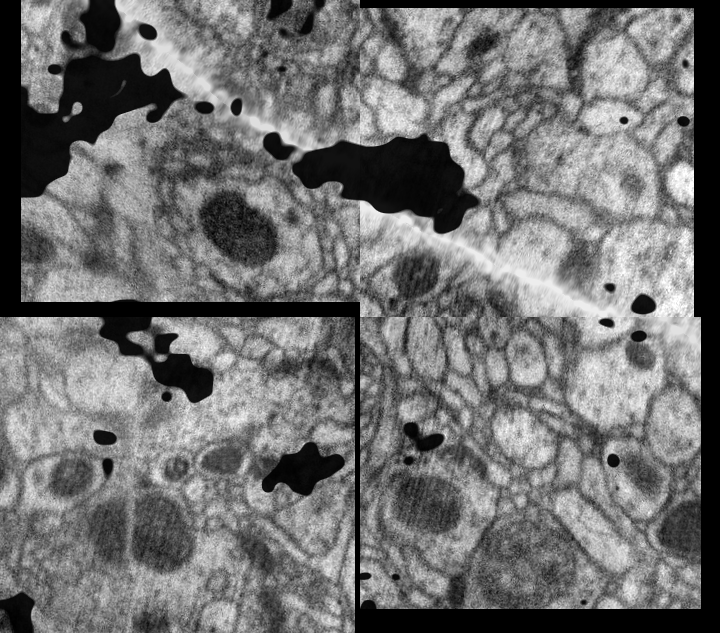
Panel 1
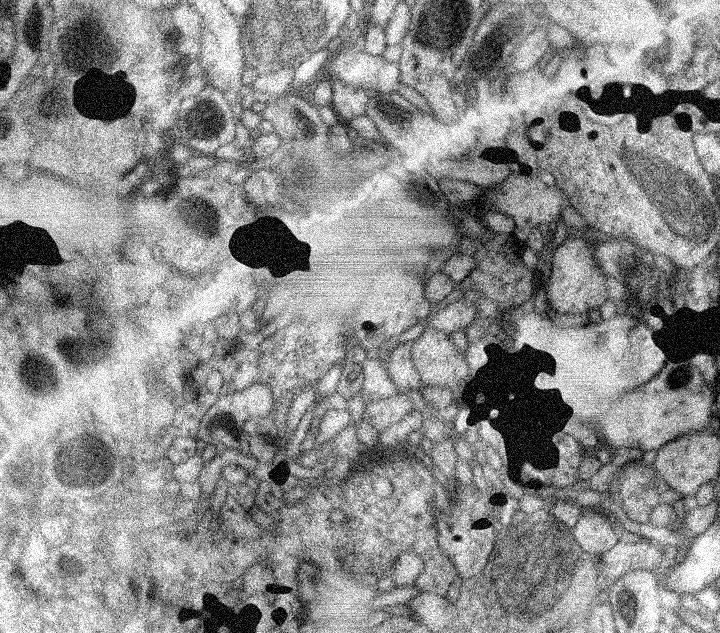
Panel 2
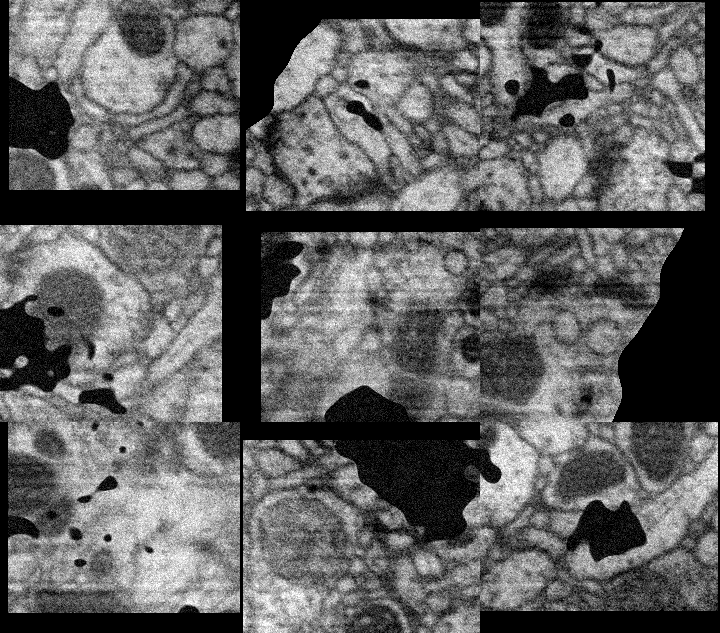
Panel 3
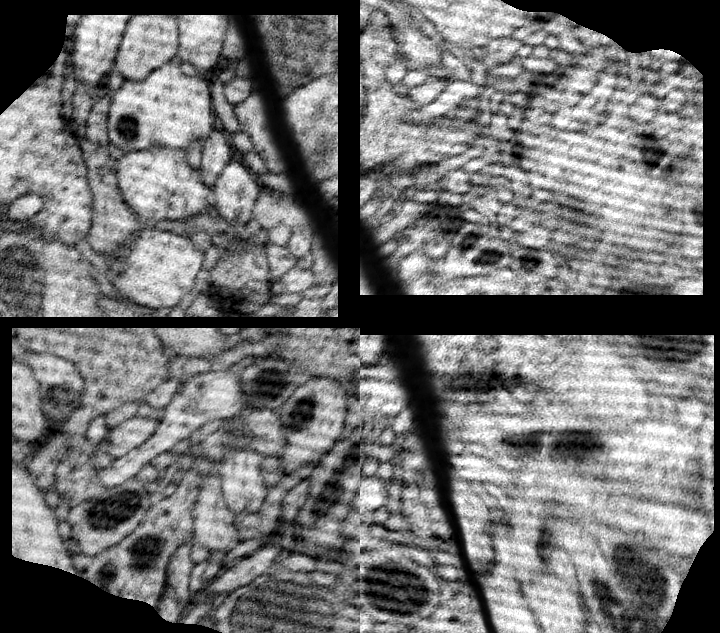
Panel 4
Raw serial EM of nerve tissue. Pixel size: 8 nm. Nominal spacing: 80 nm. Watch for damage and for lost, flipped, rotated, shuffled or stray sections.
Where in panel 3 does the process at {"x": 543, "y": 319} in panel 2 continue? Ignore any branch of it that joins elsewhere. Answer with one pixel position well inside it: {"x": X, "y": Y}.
{"x": 204, "y": 39}

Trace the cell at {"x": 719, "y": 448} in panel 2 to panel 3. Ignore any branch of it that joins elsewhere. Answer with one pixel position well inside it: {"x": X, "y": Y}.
{"x": 554, "y": 423}

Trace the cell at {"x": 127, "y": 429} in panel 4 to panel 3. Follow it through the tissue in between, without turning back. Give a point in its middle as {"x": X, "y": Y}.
{"x": 463, "y": 143}

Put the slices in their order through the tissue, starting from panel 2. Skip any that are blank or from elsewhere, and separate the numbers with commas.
2, 4, 1, 3

